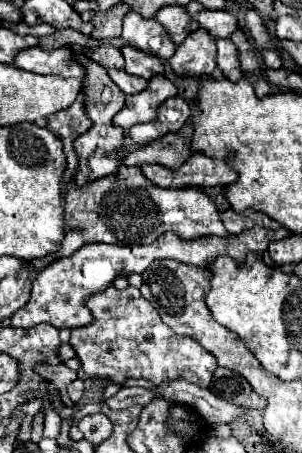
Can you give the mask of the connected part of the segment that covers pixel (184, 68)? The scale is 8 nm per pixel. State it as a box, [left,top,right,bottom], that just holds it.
[170,27,216,77]

